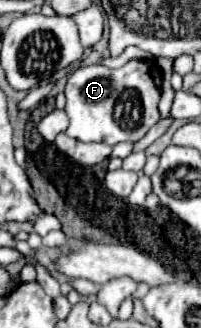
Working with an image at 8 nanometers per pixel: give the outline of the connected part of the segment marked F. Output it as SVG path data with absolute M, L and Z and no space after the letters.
M131 59L119 69L109 69L105 65L91 65L91 67L79 67L71 73L67 85L65 85L65 113L69 115L69 127L67 135L77 141L103 141L109 145L115 145L119 141L139 141L145 137L145 133L159 121L159 95L161 95L161 71L153 61L143 59Z

